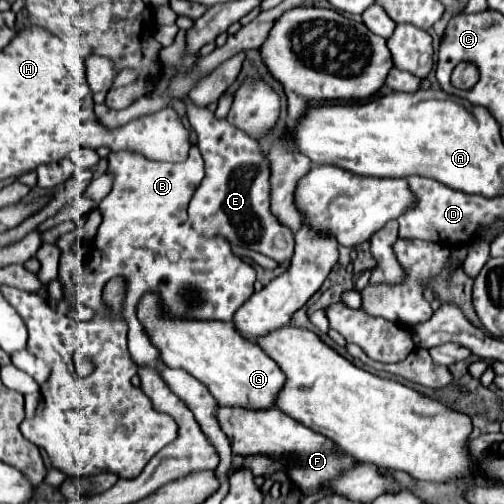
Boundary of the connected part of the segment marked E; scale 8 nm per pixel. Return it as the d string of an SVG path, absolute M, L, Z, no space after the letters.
M189 95L183 97L183 103L205 159L205 179L189 203L191 225L201 231L201 235L221 235L229 243L263 253L277 263L291 259L295 247L293 231L283 227L279 219L271 215L271 167L269 159L261 151L261 145L229 125L227 119L217 121L209 109L195 105Z

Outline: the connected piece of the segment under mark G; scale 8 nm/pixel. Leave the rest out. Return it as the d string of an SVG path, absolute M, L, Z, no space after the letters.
M147 293L139 303L139 319L155 347L159 347L161 359L169 367L185 369L189 375L207 385L221 407L247 407L261 411L277 407L275 399L287 377L257 343L243 339L231 323L167 319L161 311L159 299L151 293Z

